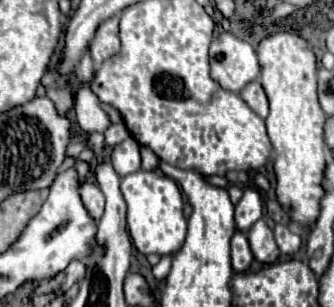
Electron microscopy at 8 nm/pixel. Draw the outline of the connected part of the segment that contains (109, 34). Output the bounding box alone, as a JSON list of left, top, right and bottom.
[90,17,120,67]

